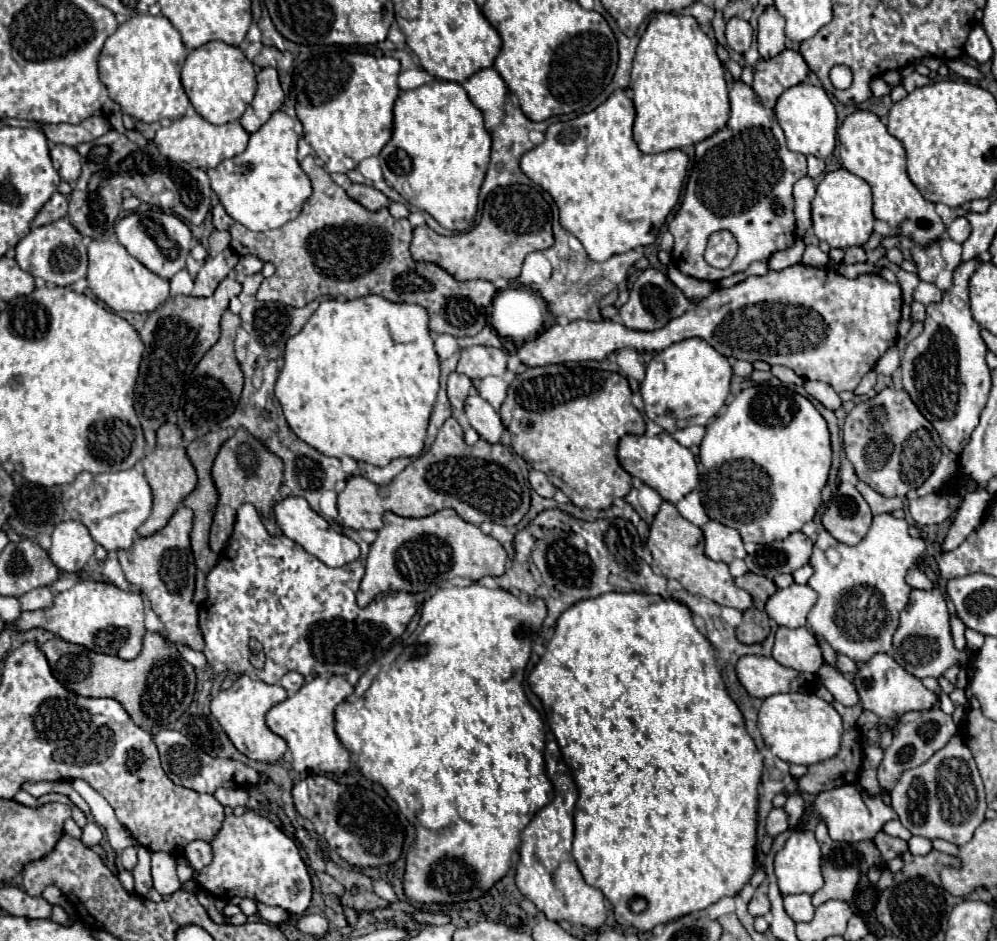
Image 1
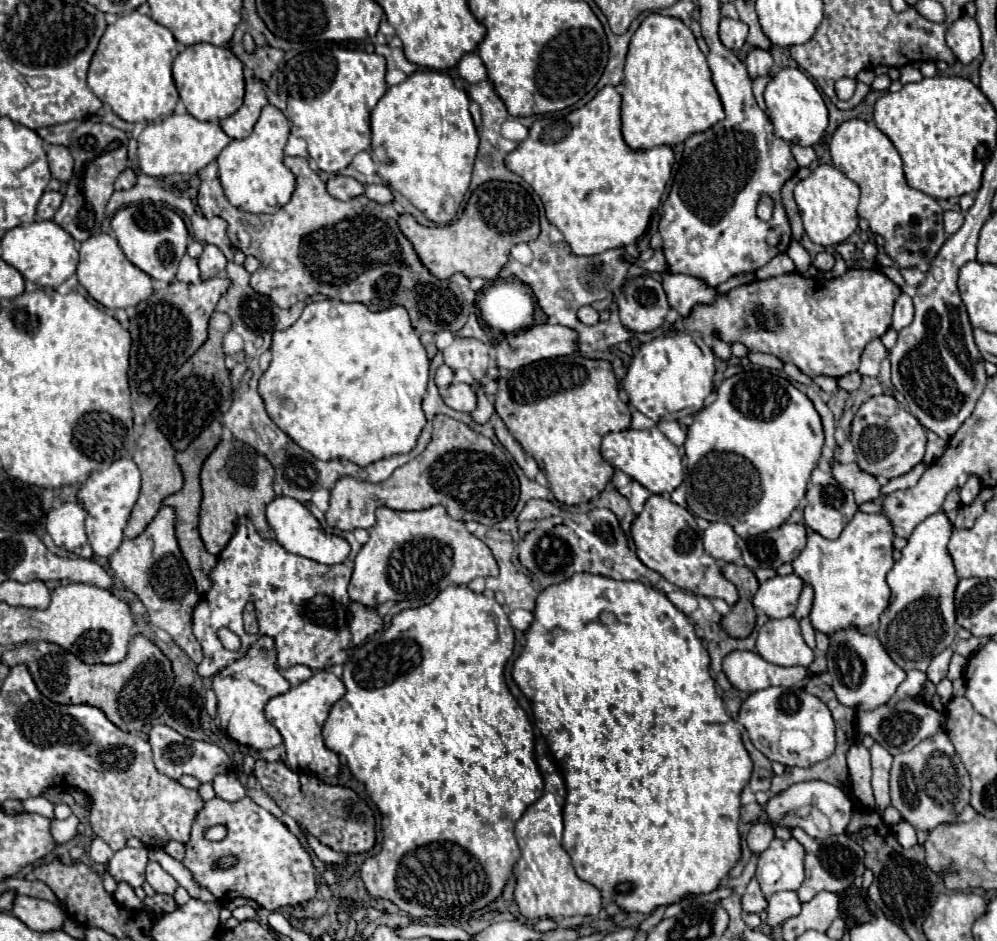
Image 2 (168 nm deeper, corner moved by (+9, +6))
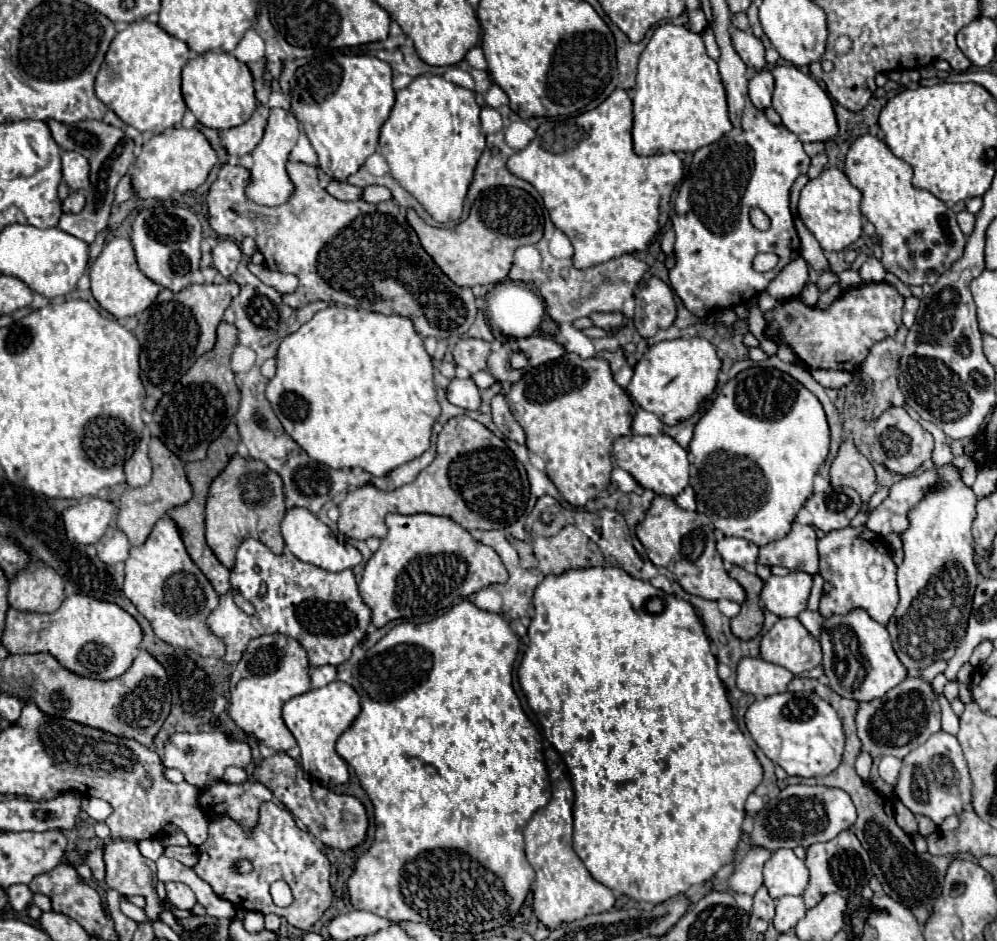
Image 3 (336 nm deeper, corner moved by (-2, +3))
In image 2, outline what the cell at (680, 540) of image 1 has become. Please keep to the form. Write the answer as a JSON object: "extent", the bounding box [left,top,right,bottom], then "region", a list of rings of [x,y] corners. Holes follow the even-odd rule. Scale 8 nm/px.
{"extent":[632,495,736,605],"region":[[[650,495],[644,505],[644,511],[632,523],[632,539],[640,561],[648,569],[660,573],[672,585],[694,595],[704,595],[708,599],[724,599],[728,605],[736,603],[736,587],[728,579],[724,579],[722,571],[716,565],[716,559],[712,559],[712,555],[704,551],[694,515],[684,507],[672,503],[664,495]]]}

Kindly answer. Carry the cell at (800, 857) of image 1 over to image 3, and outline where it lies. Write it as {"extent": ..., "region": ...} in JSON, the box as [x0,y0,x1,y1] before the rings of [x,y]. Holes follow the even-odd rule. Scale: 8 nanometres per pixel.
{"extent":[763,850,809,898],"region":[[[777,850],[765,862],[763,868],[765,886],[771,898],[781,898],[785,894],[801,896],[809,882],[809,872],[803,860],[799,860],[793,850]]]}

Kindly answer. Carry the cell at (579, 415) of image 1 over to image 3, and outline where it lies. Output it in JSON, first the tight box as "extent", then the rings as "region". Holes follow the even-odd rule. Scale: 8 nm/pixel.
{"extent":[507,352,635,508],"region":[[[569,352],[561,358],[541,364],[527,372],[517,384],[513,384],[511,392],[507,394],[511,404],[511,412],[515,420],[521,424],[527,436],[529,452],[541,456],[545,460],[545,472],[557,486],[559,494],[577,508],[583,508],[587,500],[595,500],[599,492],[603,492],[611,482],[611,446],[619,436],[631,434],[631,422],[635,418],[635,404],[619,388],[613,380],[609,362],[603,358],[579,358],[577,354]]]}

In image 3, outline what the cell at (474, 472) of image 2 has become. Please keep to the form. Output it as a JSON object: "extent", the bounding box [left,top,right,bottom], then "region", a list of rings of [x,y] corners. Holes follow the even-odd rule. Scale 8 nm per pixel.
{"extent":[339,416,529,540],"region":[[[455,416],[439,432],[435,460],[425,470],[421,470],[421,474],[413,482],[409,482],[393,492],[377,490],[371,484],[351,490],[345,496],[345,500],[339,504],[339,512],[341,512],[339,532],[345,534],[347,538],[355,538],[355,540],[367,540],[371,536],[383,538],[385,536],[385,516],[389,512],[397,512],[397,514],[427,512],[427,514],[435,514],[435,516],[447,516],[453,522],[457,522],[459,526],[463,526],[465,530],[473,530],[473,528],[495,530],[495,528],[505,528],[505,526],[517,522],[527,508],[527,500],[529,500],[529,482],[527,482],[525,468],[513,456],[513,452],[503,442],[503,438],[495,436],[481,422],[477,422],[469,416]]]}

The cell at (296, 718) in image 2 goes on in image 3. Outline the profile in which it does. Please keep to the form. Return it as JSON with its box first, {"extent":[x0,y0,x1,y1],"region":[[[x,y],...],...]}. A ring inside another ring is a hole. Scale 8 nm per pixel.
{"extent":[283,680,361,786],"region":[[[339,680],[323,688],[313,688],[285,702],[283,720],[301,748],[301,764],[307,776],[317,778],[325,786],[339,786],[349,780],[347,764],[335,752],[335,742],[353,724],[359,712],[361,712],[359,694],[349,684],[339,682]]]}

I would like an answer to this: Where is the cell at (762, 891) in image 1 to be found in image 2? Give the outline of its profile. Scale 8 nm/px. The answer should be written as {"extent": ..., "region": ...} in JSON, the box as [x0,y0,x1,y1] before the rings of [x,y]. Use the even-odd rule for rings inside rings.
{"extent":[742,879,766,913],"region":[[[752,879],[742,895],[742,909],[746,913],[762,913],[766,909],[766,897],[756,879]]]}

